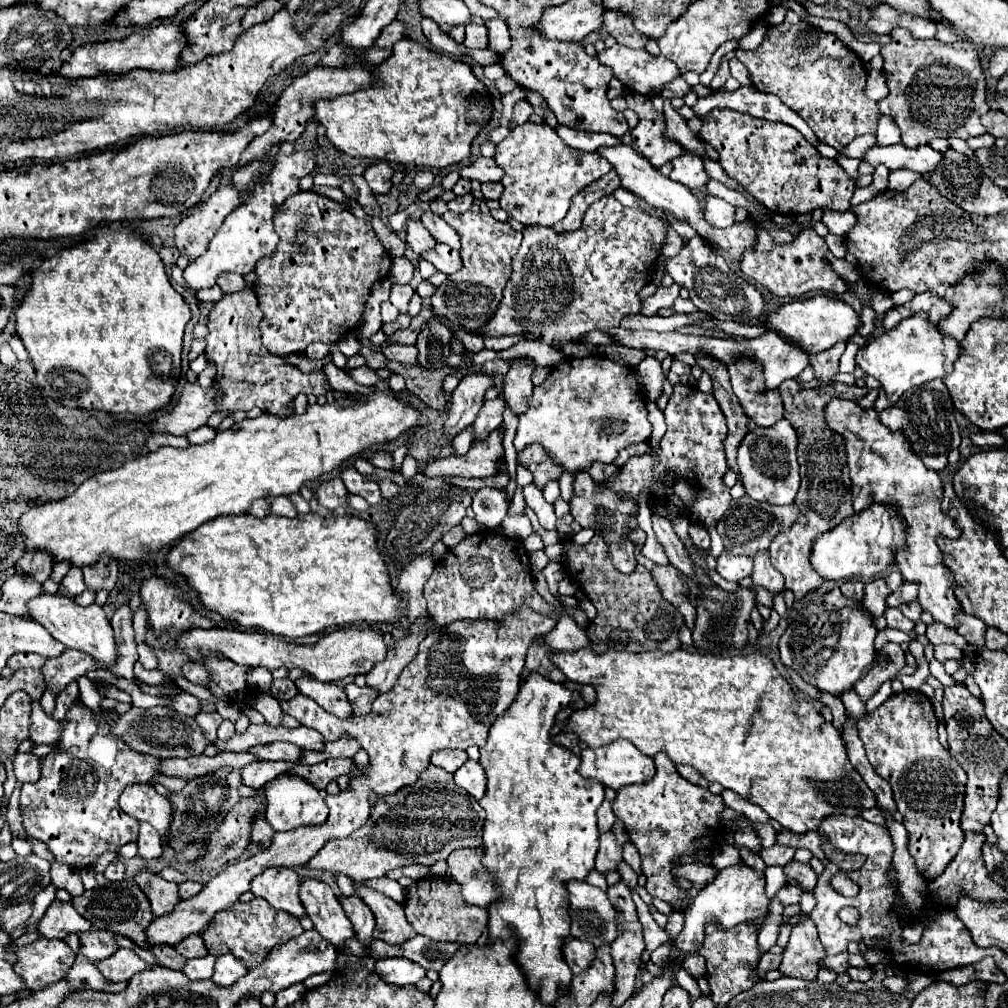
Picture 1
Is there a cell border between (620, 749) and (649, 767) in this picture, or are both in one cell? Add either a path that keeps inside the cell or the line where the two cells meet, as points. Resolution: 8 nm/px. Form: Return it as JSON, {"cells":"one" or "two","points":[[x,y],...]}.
{"cells":"one","points":[[637,756]]}

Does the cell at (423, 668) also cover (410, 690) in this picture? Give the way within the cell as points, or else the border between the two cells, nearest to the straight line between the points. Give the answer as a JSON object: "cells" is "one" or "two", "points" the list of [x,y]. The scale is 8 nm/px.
{"cells":"one","points":[[420,680]]}

